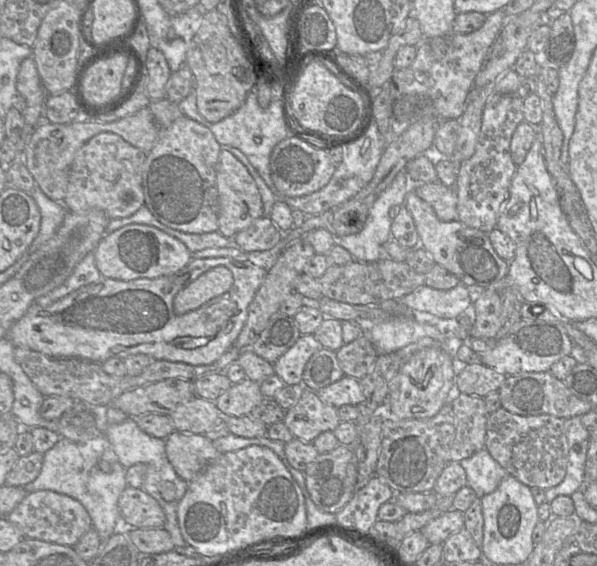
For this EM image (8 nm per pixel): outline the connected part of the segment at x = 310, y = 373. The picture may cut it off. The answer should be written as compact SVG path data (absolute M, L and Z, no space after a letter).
M321 348L308 360L302 376L302 385L306 389L318 391L343 376L336 352Z

